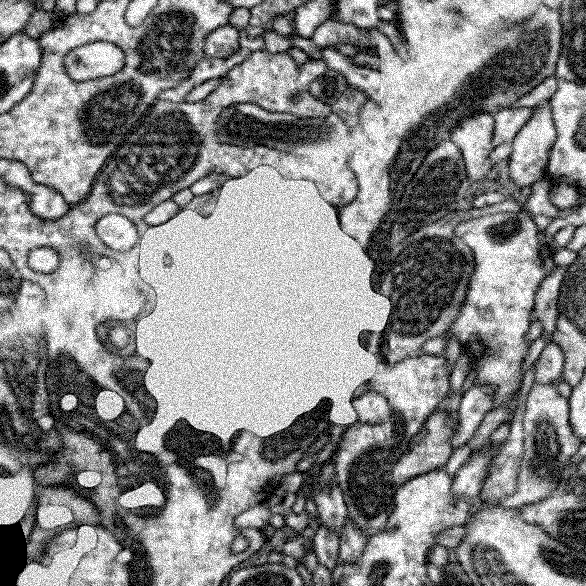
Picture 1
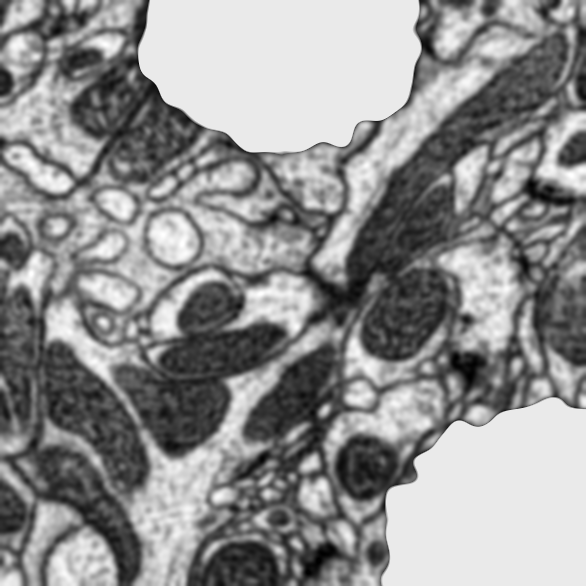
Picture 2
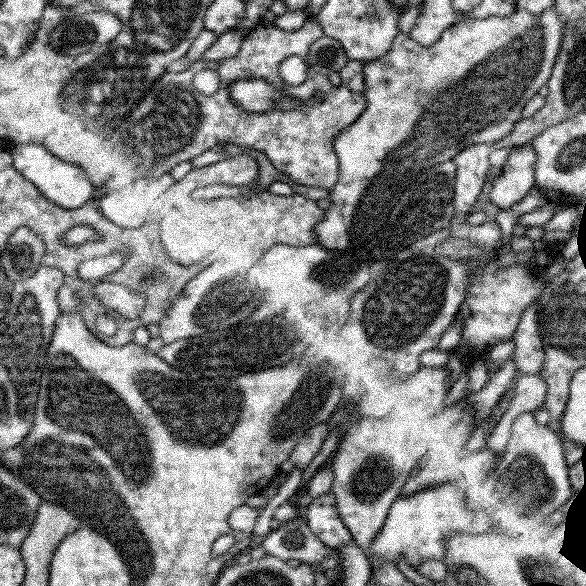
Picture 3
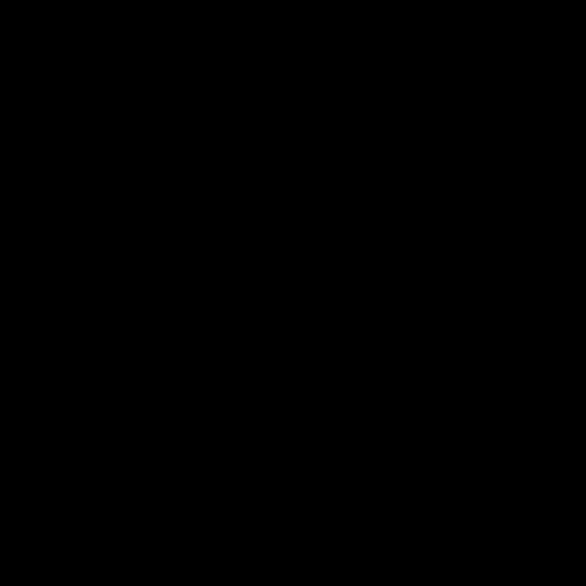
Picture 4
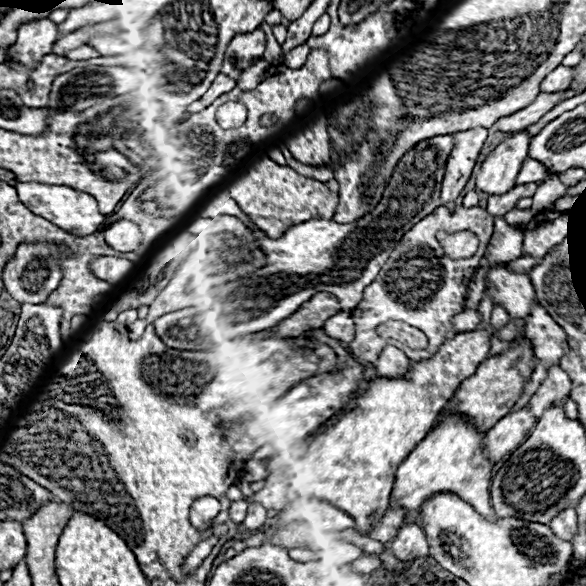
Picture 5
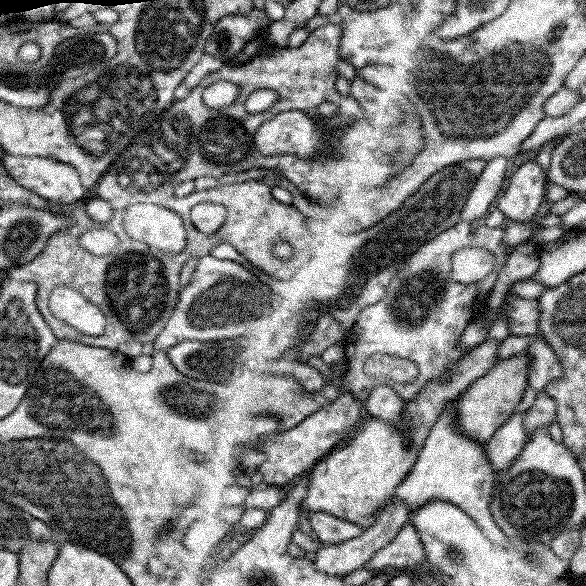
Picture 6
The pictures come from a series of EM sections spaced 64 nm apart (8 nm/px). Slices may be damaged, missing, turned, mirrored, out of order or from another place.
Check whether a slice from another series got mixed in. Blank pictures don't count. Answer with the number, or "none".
none

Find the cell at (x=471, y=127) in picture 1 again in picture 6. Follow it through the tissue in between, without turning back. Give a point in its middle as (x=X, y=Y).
(x=489, y=183)

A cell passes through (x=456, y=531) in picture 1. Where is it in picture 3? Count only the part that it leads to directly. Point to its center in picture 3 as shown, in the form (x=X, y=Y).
(x=433, y=570)

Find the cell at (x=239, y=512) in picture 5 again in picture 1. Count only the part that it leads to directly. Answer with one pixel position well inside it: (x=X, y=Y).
(x=257, y=517)

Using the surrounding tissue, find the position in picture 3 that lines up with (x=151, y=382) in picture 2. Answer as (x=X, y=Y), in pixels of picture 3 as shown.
(x=161, y=381)

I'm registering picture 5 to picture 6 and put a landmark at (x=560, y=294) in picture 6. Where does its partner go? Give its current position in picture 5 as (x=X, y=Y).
(x=546, y=273)

